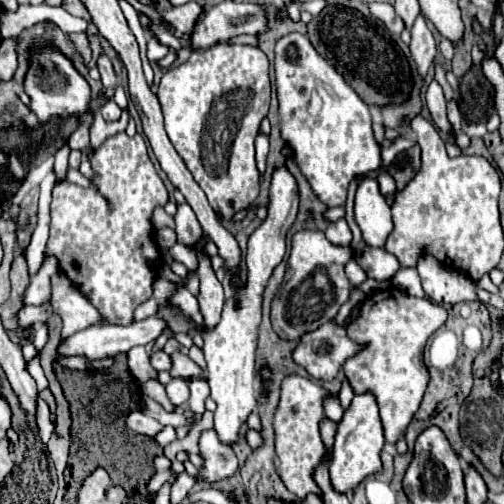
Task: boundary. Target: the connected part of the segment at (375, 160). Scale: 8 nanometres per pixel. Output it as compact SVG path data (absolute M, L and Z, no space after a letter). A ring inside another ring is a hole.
M288 33L276 43L274 69L276 69L276 91L280 105L278 111L282 117L282 139L292 149L292 155L288 159L296 163L296 167L304 173L314 195L324 205L328 207L344 205L350 181L356 175L376 171L382 165L382 147L374 139L372 115L368 105L358 97L358 93L354 93L354 89L344 81L344 77L318 55L318 51L312 47L306 35ZM288 47L294 47L298 57L288 57Z

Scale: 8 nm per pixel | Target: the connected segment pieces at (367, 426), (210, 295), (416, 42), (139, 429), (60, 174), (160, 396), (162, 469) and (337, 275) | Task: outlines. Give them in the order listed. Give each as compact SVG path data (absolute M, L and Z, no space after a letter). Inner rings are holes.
M356 395L336 431L334 453L332 453L334 457L328 467L330 485L334 485L334 491L338 491L338 493L354 491L368 475L382 471L382 463L380 463L382 445L384 445L384 433L382 433L378 405L376 405L374 397L372 395Z
M200 257L198 277L200 277L198 307L202 313L202 327L214 329L214 325L218 325L218 321L220 321L220 313L224 307L224 291L222 291L222 285L210 267L208 257Z
M422 13L416 17L410 33L412 33L412 41L410 41L412 57L420 69L420 75L426 75L434 61L434 55L436 55L436 41L434 41L432 31L428 29Z
M132 411L132 413L128 415L128 419L126 419L126 425L128 425L134 433L140 433L140 435L152 439L152 441L154 441L154 437L164 429L164 425L160 425L156 419L144 415L142 411Z
M64 145L62 149L58 149L58 153L56 153L54 173L56 173L56 179L58 181L64 181L64 175L66 175L66 169L68 169L68 155L70 155L68 145Z
M148 381L148 383L144 385L144 391L146 391L146 395L148 395L150 399L154 399L156 403L160 403L168 413L174 411L172 401L166 397L166 391L164 391L164 387L162 387L158 381Z
M156 457L156 459L154 459L154 465L156 465L156 477L152 477L150 483L148 483L148 489L150 489L152 493L156 493L164 483L174 483L174 477L176 477L176 473L172 471L170 459L166 459L166 457Z
M302 229L292 237L292 249L286 263L286 275L282 287L272 299L270 321L280 339L298 341L302 335L318 329L320 325L334 321L342 303L348 301L352 291L346 279L344 265L352 259L350 247L334 247L322 231ZM326 277L330 283L326 283Z

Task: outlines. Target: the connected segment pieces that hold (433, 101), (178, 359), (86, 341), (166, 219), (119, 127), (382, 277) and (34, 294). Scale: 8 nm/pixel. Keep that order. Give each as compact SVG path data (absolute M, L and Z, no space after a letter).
M432 81L428 85L428 91L426 91L426 105L430 109L430 115L432 115L432 121L434 125L446 133L448 137L454 137L454 131L450 129L450 121L446 117L446 99L444 99L444 93L442 93L442 87Z
M180 351L171 354L172 369L170 374L173 378L189 379L204 375L204 369L198 367L188 355L182 355Z
M146 317L144 321L136 321L132 325L92 325L84 331L78 331L72 335L64 345L58 347L60 355L86 355L90 359L100 359L108 355L118 355L118 353L128 353L136 345L148 345L154 343L164 329L168 329L168 323L160 317Z
M156 207L152 221L154 221L156 231L162 229L162 227L170 227L170 229L174 229L174 217L170 217L170 215L164 211L164 207Z
M128 111L122 113L122 119L120 121L114 121L114 123L108 123L100 117L100 113L94 115L94 125L90 125L90 147L96 149L104 143L106 137L110 135L116 135L118 131L124 131L126 129L126 123L128 123Z
M360 247L356 253L356 263L368 273L370 279L376 281L390 281L400 269L400 263L392 253L374 247Z
M50 257L40 271L30 279L30 285L26 287L24 295L22 295L22 303L24 305L42 305L46 301L50 301L50 277L56 273L56 259Z

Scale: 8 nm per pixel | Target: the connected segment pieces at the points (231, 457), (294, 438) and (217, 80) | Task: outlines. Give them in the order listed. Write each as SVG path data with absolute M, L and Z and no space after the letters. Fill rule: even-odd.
M214 429L204 431L200 437L200 453L204 459L204 469L200 471L202 481L218 481L232 477L238 469L238 461L234 449L222 445Z
M290 375L282 381L280 393L280 407L274 417L274 433L276 433L276 469L290 493L298 499L306 497L308 493L316 493L322 499L322 491L314 481L314 469L322 465L328 457L328 449L320 437L320 423L326 419L324 399L338 397L328 389L316 385L312 379Z
M218 43L204 51L192 51L188 61L166 71L156 89L156 97L164 113L166 133L176 153L182 157L194 181L206 193L216 215L232 217L240 209L250 207L260 193L260 173L256 167L254 137L258 135L260 121L268 115L270 107L268 57L258 47L228 43Z

